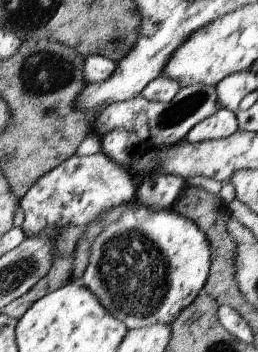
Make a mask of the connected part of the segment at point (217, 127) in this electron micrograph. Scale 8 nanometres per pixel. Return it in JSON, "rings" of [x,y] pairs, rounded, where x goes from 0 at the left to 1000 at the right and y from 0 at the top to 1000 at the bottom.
{"rings":[[[880,310],[845,313],[826,330],[760,352],[725,381],[717,398],[744,409],[791,398],[876,395],[922,372],[922,347],[907,318]]]}

